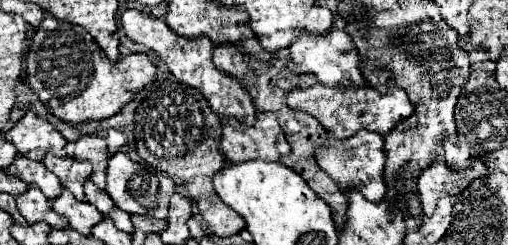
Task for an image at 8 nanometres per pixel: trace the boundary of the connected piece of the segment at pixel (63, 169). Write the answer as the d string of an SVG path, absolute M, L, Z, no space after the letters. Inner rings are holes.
M46 154L42 160L50 172L54 172L62 186L66 186L78 200L84 200L84 182L90 178L90 162L76 160L72 156L58 158L54 154Z

